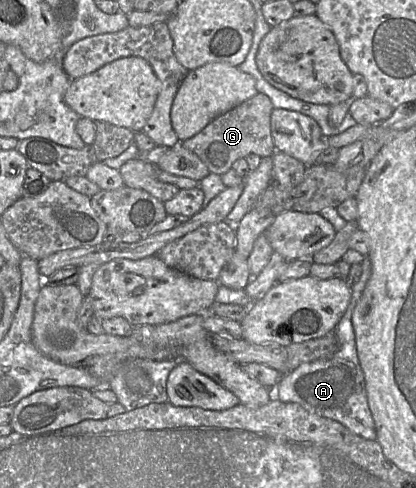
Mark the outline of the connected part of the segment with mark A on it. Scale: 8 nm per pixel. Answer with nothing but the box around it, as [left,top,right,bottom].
[268,255,376,440]

